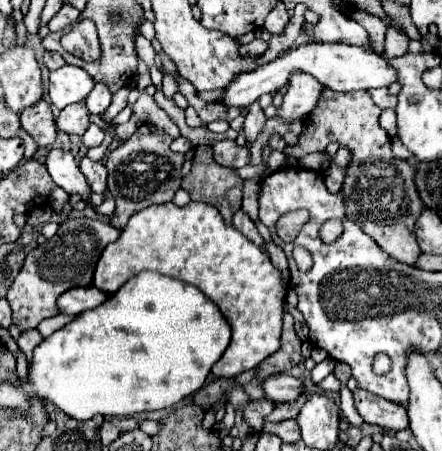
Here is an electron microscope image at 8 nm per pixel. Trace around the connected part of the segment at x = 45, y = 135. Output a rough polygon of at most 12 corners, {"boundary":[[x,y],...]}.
{"boundary":[[44,98],[22,112],[22,128],[40,148],[56,140],[56,122]]}

